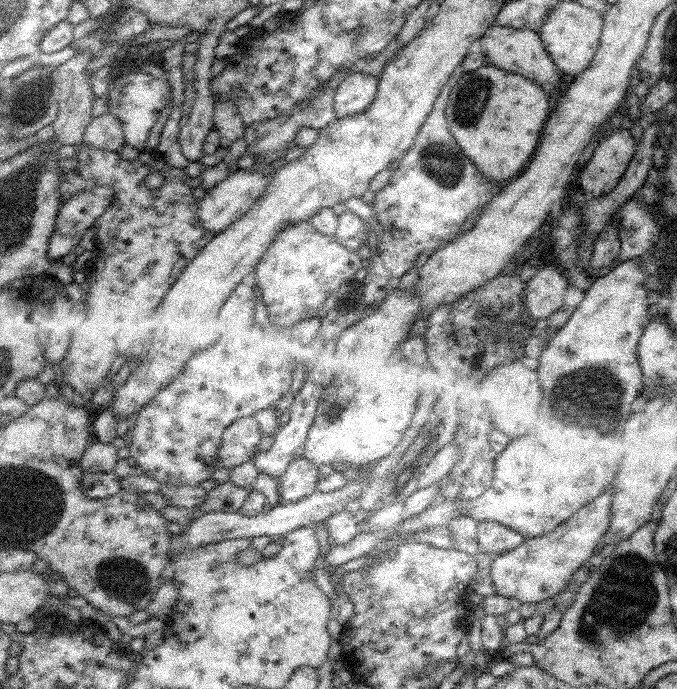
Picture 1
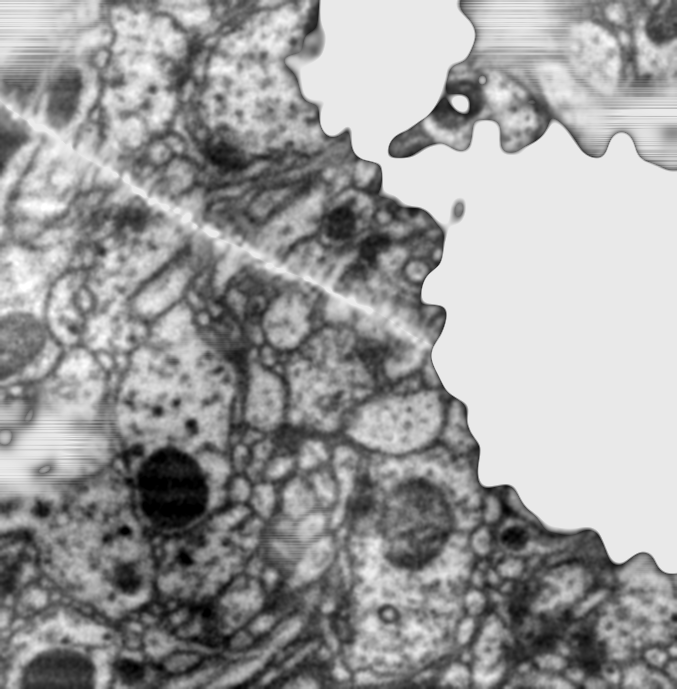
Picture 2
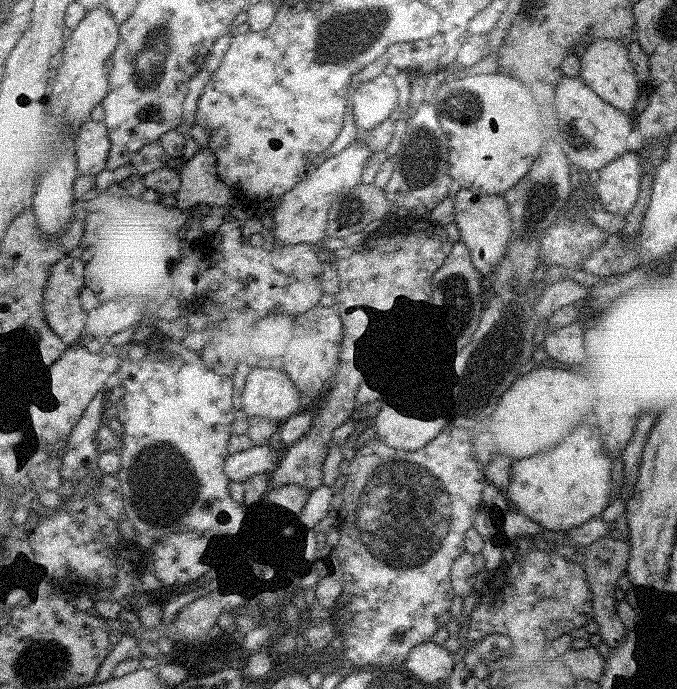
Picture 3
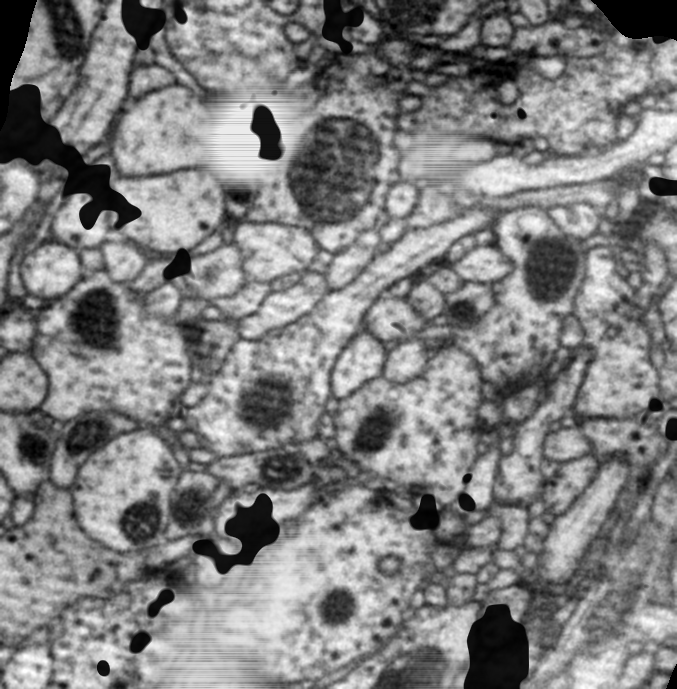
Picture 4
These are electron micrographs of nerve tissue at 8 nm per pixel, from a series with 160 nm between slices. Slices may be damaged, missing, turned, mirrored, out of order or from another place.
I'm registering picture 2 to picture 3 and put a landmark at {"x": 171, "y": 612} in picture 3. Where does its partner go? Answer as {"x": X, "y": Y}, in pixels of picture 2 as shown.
{"x": 177, "y": 616}

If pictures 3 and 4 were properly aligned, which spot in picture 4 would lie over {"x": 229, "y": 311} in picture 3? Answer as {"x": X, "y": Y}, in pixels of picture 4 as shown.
{"x": 430, "y": 413}

